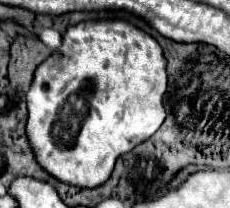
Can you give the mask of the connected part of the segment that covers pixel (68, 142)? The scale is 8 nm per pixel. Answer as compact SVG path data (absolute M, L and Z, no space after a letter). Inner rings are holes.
M88 19L68 27L60 49L38 65L26 93L26 131L38 163L64 183L88 189L102 185L110 177L114 163L122 153L132 151L138 143L146 141L160 129L166 117L162 107L164 93L164 53L152 35L134 27L126 19Z

